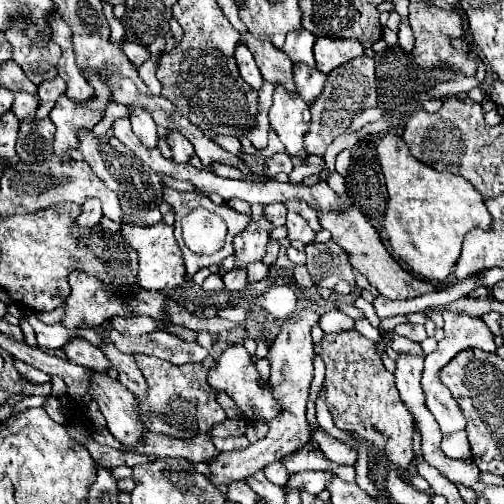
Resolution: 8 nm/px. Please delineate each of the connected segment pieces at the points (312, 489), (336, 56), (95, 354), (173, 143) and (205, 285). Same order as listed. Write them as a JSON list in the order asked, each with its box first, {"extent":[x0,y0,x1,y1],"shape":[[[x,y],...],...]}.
[{"extent":[285,470,333,494],"shape":[[[305,470],[291,474],[285,488],[297,488],[299,492],[309,492],[309,494],[319,494],[325,484],[329,482],[333,474],[331,472],[321,472],[321,470]]]},{"extent":[315,38,363,74],"shape":[[[317,38],[315,42],[315,60],[317,60],[317,70],[323,74],[329,74],[333,68],[363,56],[363,46],[357,44],[357,40],[333,40],[333,38]]]},{"extent":[63,338,111,372],"shape":[[[75,338],[69,344],[65,344],[63,352],[71,362],[87,366],[87,368],[91,368],[95,372],[107,372],[111,368],[109,358],[103,354],[103,350],[93,346],[91,342],[87,342],[83,338]]]},{"extent":[167,132,193,164],"shape":[[[169,132],[167,140],[169,140],[169,148],[173,152],[173,160],[177,160],[179,164],[187,164],[189,158],[193,156],[191,142],[185,136],[181,136],[181,132]]]},{"extent":[202,273,229,292],"shape":[[[211,273],[202,283],[202,288],[206,291],[229,292],[225,287],[222,278],[218,274]]]}]

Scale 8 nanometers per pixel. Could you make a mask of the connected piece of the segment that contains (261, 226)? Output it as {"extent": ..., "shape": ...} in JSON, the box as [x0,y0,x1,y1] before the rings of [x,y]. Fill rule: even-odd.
{"extent":[235,218,273,270],"shape":[[[261,218],[259,222],[251,222],[249,228],[245,228],[237,238],[235,238],[235,268],[243,270],[249,264],[263,260],[265,256],[265,246],[269,242],[269,230],[273,226]]]}

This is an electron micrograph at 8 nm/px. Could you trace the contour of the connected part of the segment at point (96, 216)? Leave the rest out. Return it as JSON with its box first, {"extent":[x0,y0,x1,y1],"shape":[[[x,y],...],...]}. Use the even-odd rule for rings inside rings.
{"extent":[77,198,103,226],"shape":[[[89,198],[85,204],[83,204],[83,214],[77,218],[77,224],[79,226],[95,226],[99,224],[103,218],[103,212],[101,212],[101,202],[95,200],[95,198]]]}

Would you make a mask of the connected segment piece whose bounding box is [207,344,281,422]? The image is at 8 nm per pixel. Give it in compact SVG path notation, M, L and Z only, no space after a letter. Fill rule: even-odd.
M237 344L237 346L229 346L217 360L217 368L209 370L209 376L207 376L209 384L217 390L223 390L225 394L229 394L235 402L237 402L237 408L243 412L245 418L251 418L251 420L257 420L257 422L269 422L273 418L279 416L281 408L279 404L275 402L275 398L271 396L271 386L259 386L259 374L255 370L255 364L251 362L251 356L249 352Z

